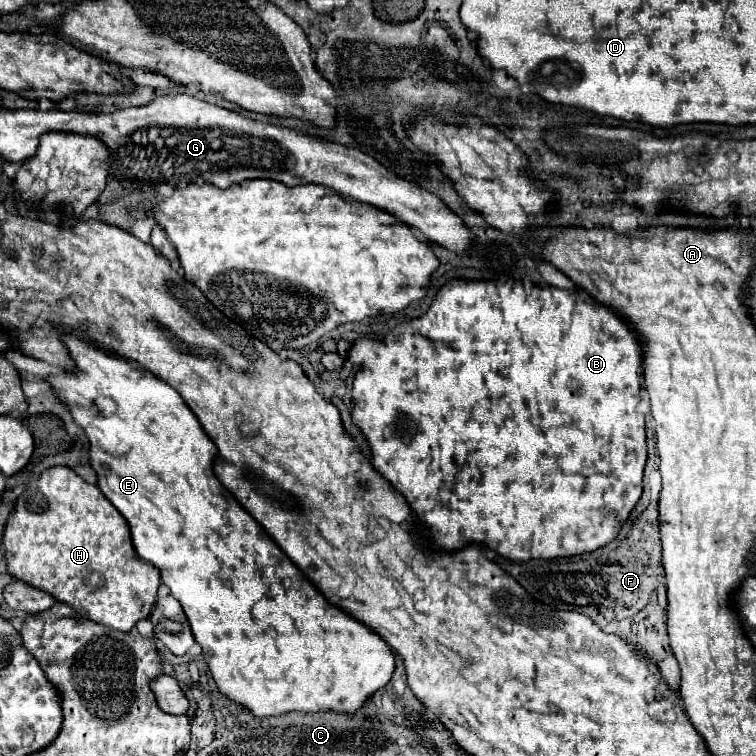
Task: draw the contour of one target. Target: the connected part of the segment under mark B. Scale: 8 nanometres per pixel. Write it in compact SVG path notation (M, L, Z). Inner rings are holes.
M451 281L437 293L427 315L415 321L401 323L381 341L359 339L349 351L349 359L359 365L351 391L351 419L369 443L369 461L373 469L381 473L407 499L411 511L419 517L427 530L428 546L432 549L453 553L465 549L471 543L479 543L493 551L499 549L499 555L511 561L559 559L591 553L605 547L617 537L621 529L619 513L623 511L625 523L629 519L629 513L641 499L647 447L645 419L641 413L635 411L641 401L639 393L643 367L639 341L635 339L635 333L627 325L623 325L623 319L611 315L611 311L607 311L605 307L593 309L593 301L589 297L575 295L557 287L533 287L527 297L523 285L513 281ZM419 323L435 323L435 339L421 333Z

